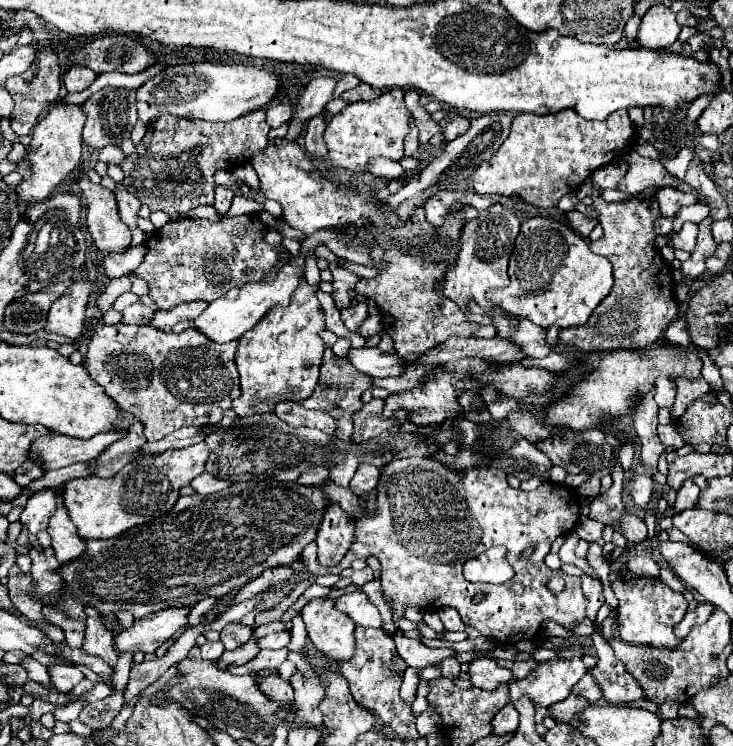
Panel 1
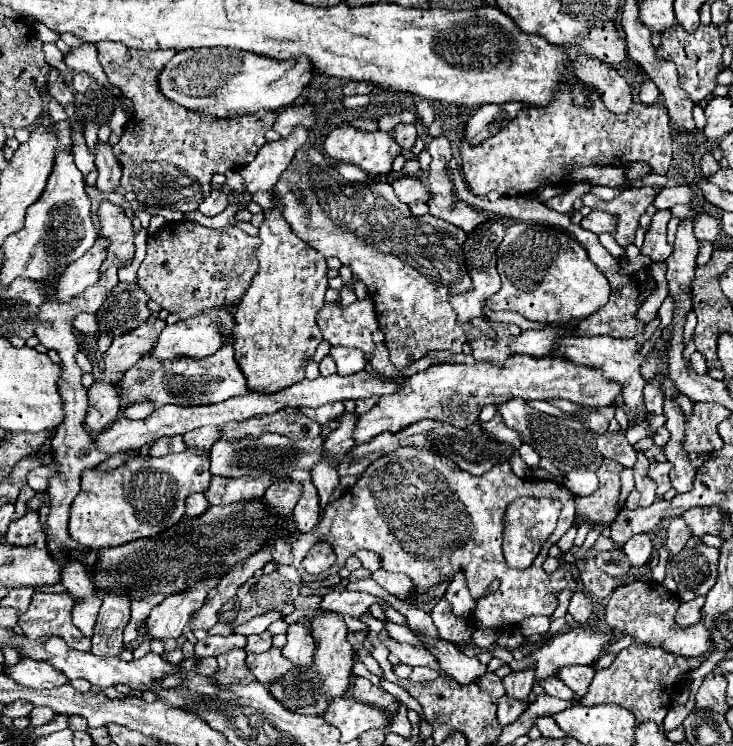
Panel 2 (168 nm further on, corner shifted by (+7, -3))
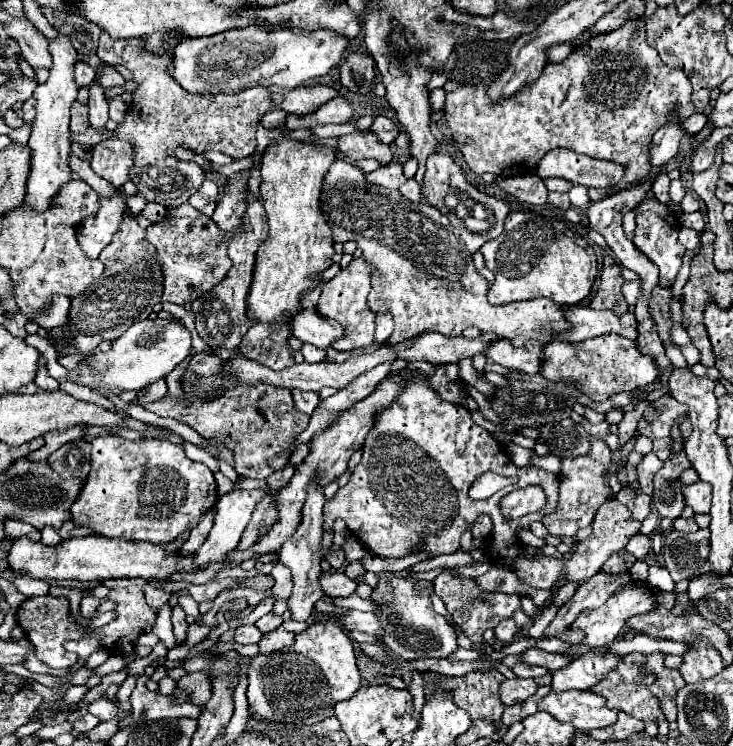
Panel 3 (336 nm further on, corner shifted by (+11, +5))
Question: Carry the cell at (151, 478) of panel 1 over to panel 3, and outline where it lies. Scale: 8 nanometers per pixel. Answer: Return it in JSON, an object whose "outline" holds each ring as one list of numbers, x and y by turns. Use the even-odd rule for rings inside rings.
{"outline":[[100,436,92,440,90,454,90,474,80,488,76,502,72,504,72,522,74,526,90,528,98,536,106,538,124,538,130,542,154,542,166,544,172,542,184,528,194,528,200,516,214,506,218,500,218,490,213,472,202,462,190,460,182,446,168,440,140,440,130,442,118,436]]}

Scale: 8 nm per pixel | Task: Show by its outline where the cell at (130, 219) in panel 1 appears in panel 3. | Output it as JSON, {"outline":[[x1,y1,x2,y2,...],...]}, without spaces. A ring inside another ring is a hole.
{"outline":[[98,78,92,82,92,88,90,88,90,98,88,98,88,120,90,120,90,126,94,130,102,130,108,122,108,102,104,98,104,90,100,88,98,84]]}

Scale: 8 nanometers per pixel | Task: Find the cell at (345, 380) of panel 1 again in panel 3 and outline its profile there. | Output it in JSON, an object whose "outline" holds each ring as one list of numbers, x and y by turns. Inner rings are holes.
{"outline":[[294,390,292,396,294,396,294,406,300,412,304,412,304,414,312,414,312,410,320,404,320,394,318,392,300,392,300,390]]}

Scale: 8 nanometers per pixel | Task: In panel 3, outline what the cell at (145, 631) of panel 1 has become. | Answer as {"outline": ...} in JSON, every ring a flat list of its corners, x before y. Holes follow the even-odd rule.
{"outline":[[260,488,260,490,250,490,250,492,228,492,228,494,222,494,216,502,216,518,214,518,214,526,208,534,208,540,194,552,194,566,198,568,206,568,206,566,212,566,212,564,218,564,218,562,224,562,224,558,238,546,240,542,240,536,246,528,246,524,250,522,250,516,252,516,252,510,254,506,260,502,260,498,268,492,270,488]]}

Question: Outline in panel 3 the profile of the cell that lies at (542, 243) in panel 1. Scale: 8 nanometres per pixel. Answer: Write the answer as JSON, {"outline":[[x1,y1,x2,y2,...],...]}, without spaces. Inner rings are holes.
{"outline":[[510,212,504,232,482,246,486,266,496,274,488,292,490,304,508,304,532,298,548,298,556,304,574,306,588,298,598,270,592,245,574,234,556,216,540,216,534,212]]}

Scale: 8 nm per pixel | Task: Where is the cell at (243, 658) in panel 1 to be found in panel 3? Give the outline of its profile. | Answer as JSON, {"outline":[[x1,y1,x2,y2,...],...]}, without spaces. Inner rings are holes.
{"outline":[[270,612,270,614,262,616,262,618,256,622,256,628,258,628,262,634,268,634,268,632,276,630,280,624,282,624,282,616,276,616,276,614]]}

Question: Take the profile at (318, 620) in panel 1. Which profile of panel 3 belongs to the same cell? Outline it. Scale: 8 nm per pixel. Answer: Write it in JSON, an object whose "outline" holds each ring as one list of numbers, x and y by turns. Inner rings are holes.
{"outline":[[330,616,296,634,294,644,280,654,256,654,248,676,250,714,272,722,316,724,334,716,334,704,352,698,360,688,354,644]]}

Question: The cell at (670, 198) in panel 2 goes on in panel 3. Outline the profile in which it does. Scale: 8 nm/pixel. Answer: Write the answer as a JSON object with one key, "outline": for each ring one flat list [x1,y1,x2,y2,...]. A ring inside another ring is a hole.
{"outline":[[662,172,654,182,652,182,652,190,656,194,656,198,660,202,666,202,668,200,668,188,670,188,670,178,666,176,666,172]]}

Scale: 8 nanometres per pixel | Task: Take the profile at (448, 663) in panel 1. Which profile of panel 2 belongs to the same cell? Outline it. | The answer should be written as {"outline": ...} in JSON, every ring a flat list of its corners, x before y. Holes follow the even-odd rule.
{"outline":[[384,638,382,644,390,650,390,654,394,654,402,664,410,664,410,666,428,666,432,670,438,670,438,662,436,658,422,646,414,646,414,644,406,644,406,642,398,642,394,638]]}

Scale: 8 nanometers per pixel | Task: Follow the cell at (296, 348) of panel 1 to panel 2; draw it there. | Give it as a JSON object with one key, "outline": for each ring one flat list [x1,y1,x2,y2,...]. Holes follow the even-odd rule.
{"outline":[[274,202,272,210,264,214,264,222,260,226,262,244,256,250,260,268,234,314,234,356,248,380,248,386,258,392,278,392,304,380,304,368,316,352,316,346,322,342,322,332,316,324,316,314,324,306,324,294,328,290,326,258,292,232,292,228,282,216,282,210,282,204]]}

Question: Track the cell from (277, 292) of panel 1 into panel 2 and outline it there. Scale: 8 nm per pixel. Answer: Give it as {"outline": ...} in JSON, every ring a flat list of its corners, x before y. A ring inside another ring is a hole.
{"outline":[[208,310,200,316,194,316,194,318,188,318,188,320,180,320,176,322,174,326,166,326,162,330,162,334,158,336,154,348,146,354,146,356,152,356,154,360,158,362,164,362,164,360,174,360,174,358,206,358,210,354,214,354,220,346,222,346,222,338,220,334,224,330,232,330,234,328,234,316,226,310]]}

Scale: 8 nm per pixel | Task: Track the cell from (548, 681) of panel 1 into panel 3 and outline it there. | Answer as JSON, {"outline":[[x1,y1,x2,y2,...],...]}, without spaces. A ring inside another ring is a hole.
{"outline":[[634,586,618,596,612,596,604,606,598,610,588,610,578,616,572,624,572,630,584,632,582,646,586,648,604,648,610,646,620,630,624,628,626,620,634,614,644,614,654,606,652,594,644,586]]}

